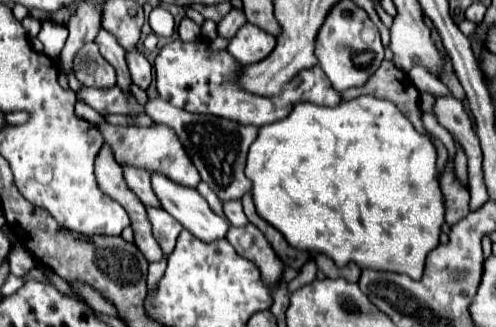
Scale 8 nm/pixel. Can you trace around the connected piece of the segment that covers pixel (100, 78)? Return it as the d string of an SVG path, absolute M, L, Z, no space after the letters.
M87 42L73 60L73 72L77 80L91 88L111 88L115 86L115 70L111 64L99 54L99 46L95 42Z

